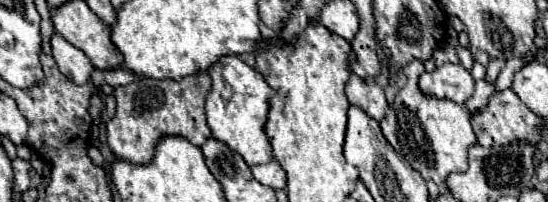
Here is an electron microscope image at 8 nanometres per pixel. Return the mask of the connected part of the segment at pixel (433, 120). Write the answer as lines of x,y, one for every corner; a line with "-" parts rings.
414,59
404,67
408,83
398,91
388,115
380,121
386,141
406,157
406,161
424,177
434,183
444,183
450,173
468,169
468,147
476,143
470,113
460,105
446,99
432,99
418,89
418,73
424,71
424,63

